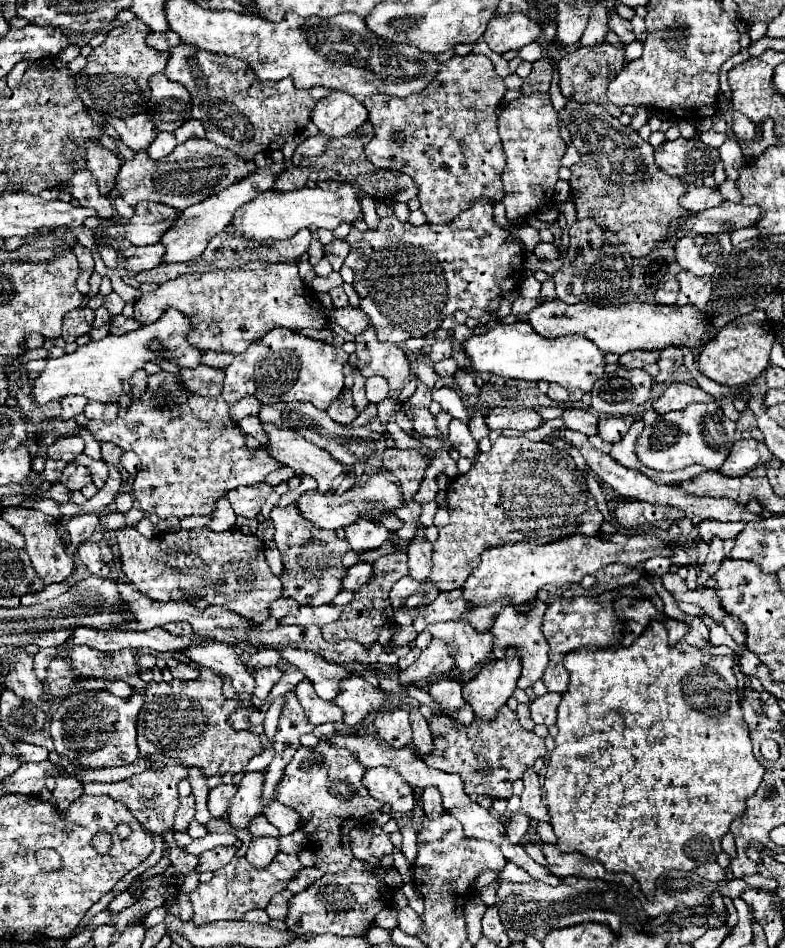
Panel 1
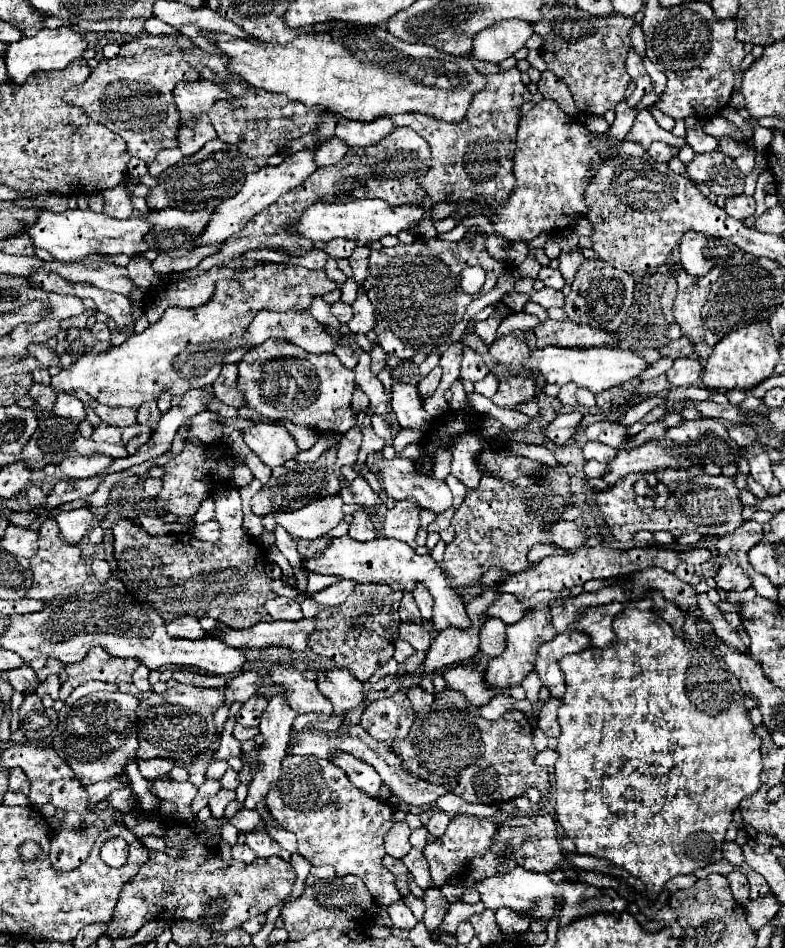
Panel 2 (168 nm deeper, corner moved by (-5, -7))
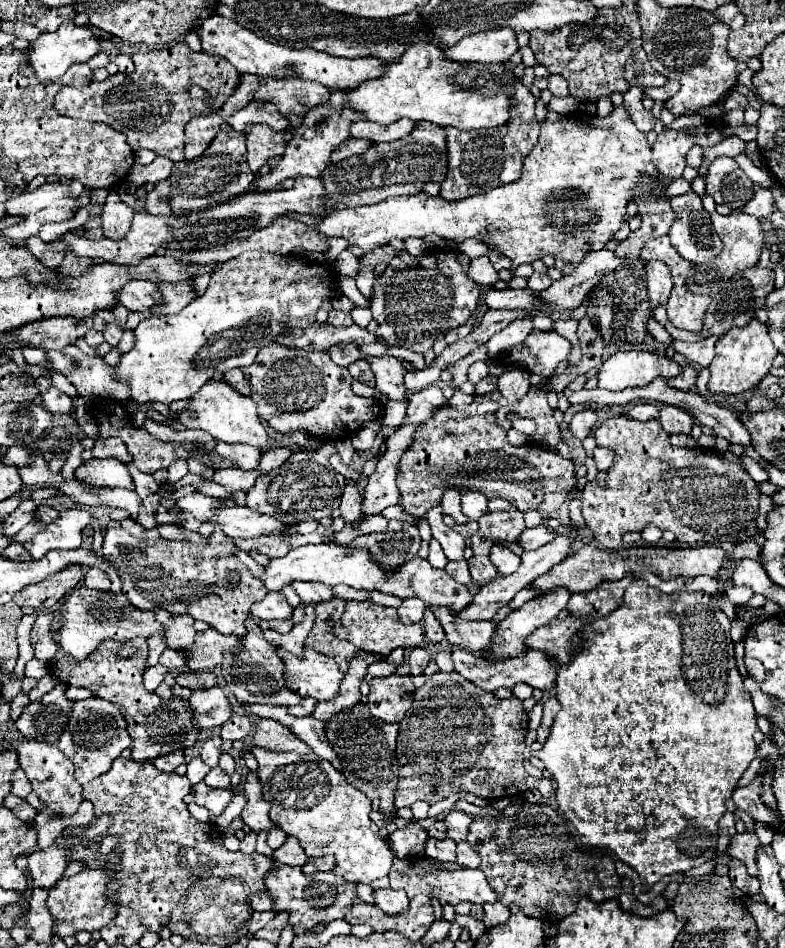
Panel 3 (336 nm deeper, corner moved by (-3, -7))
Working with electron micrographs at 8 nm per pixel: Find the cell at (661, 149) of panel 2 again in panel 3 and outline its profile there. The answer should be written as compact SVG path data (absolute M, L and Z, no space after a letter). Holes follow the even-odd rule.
M706 121L698 127L688 127L680 131L672 131L664 127L652 147L652 159L660 171L660 175L668 177L682 177L686 153L690 147L714 147L724 139L724 125L716 121ZM708 123L708 125L706 125ZM708 131L708 133L706 133Z

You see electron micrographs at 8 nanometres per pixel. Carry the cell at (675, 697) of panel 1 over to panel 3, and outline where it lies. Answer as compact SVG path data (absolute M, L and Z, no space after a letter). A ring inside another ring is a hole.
M636 579L636 581L632 583L632 587L626 589L620 607L618 607L616 611L612 611L608 617L604 617L604 619L588 621L588 625L584 625L584 629L580 629L580 633L576 633L576 643L580 643L580 645L584 645L584 647L580 647L580 651L576 651L576 653L572 655L572 661L570 661L568 665L564 665L564 667L558 671L558 679L556 679L556 699L562 703L562 709L560 709L560 713L558 713L556 719L554 719L554 725L552 725L552 729L550 729L550 735L548 735L544 747L542 747L540 751L534 751L534 755L544 761L546 769L548 769L548 771L552 773L552 777L556 779L556 801L558 801L560 811L566 815L568 821L574 823L574 827L576 827L578 833L580 833L580 841L582 841L584 845L610 849L610 851L616 853L628 867L632 867L632 869L640 875L640 879L642 879L644 883L648 883L648 885L658 883L658 881L660 881L662 877L666 877L666 875L684 873L684 871L688 871L688 869L692 869L692 867L698 867L698 865L710 861L710 859L716 855L714 843L716 843L716 839L718 839L718 821L720 821L720 817L726 813L726 805L724 805L724 803L726 803L726 799L732 795L732 791L734 791L738 779L744 775L744 771L748 769L750 761L752 761L754 755L756 755L756 745L754 745L754 739L752 739L752 735L754 735L756 729L758 729L758 727L756 727L756 711L754 711L750 693L744 691L742 675L740 675L738 669L736 669L734 641L732 641L732 637L730 637L730 619L728 619L718 607L714 607L712 601L710 601L710 595L706 595L706 593L702 593L702 591L676 591L676 593L666 595L666 593L662 593L662 591L658 591L658 589L654 589L654 587L650 587L644 579Z

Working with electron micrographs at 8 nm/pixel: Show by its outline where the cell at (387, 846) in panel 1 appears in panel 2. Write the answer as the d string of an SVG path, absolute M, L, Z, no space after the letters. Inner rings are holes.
M404 821L394 823L392 829L386 833L386 839L384 839L386 853L396 857L396 859L402 859L412 849L408 843L408 837L410 837L410 827Z

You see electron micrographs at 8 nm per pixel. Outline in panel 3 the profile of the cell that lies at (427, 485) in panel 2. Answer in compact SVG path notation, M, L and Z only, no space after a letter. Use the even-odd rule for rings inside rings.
M436 507L428 513L428 523L432 525L432 537L442 545L448 561L462 561L464 559L464 537L452 531L442 521L442 507Z

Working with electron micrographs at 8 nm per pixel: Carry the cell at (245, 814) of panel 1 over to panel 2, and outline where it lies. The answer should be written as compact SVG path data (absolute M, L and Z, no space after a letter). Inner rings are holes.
M276 693L270 701L268 701L268 707L264 709L262 717L260 717L260 733L264 735L264 743L260 745L258 749L258 773L254 773L254 779L248 787L248 797L246 797L246 803L244 807L246 809L256 809L258 803L266 801L266 795L270 793L272 785L278 781L280 777L280 765L286 757L286 745L288 745L288 733L290 733L290 727L292 727L292 721L298 717L296 711L292 711L292 707L288 705L286 701L286 695L284 693Z

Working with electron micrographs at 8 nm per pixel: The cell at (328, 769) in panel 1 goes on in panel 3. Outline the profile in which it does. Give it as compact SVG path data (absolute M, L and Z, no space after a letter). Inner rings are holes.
M252 747L258 761L258 775L264 785L264 799L272 805L270 819L284 833L298 839L308 857L336 855L334 873L352 883L364 883L372 889L390 887L388 871L392 865L390 847L378 835L378 827L370 821L372 803L368 797L346 783L344 775L328 761L318 761L316 753L274 753L270 749Z

